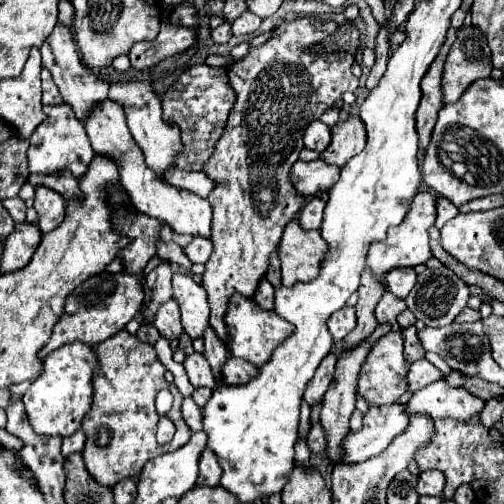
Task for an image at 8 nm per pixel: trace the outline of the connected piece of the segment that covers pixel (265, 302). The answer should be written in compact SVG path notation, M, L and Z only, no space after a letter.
M263 278L261 282L259 282L259 286L257 286L257 290L255 290L255 294L253 294L253 300L259 304L259 306L263 306L263 308L273 308L273 300L275 300L275 290L273 290L273 286L269 284L269 280L267 278Z

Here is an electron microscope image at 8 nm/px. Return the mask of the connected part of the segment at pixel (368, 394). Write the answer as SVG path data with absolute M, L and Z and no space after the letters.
M387 332L371 346L371 350L361 366L357 394L363 396L369 406L395 404L401 398L401 394L407 392L407 374L409 374L409 362L403 356L401 332Z

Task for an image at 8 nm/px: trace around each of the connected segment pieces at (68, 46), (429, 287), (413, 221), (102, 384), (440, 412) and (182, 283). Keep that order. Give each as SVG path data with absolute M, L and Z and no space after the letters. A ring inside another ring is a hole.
M57 22L57 26L53 28L53 32L47 36L47 40L41 46L41 56L43 56L43 66L51 72L53 82L61 90L63 100L69 106L73 106L75 116L79 120L83 120L83 116L87 116L87 110L93 104L97 104L103 98L107 98L109 84L107 82L101 82L91 70L87 70L87 66L83 66L83 62L79 60L79 54L77 54L77 48L75 48L75 42L73 42L73 34L71 34L71 28L69 26Z
M449 268L443 270L425 270L423 274L417 276L417 284L413 286L411 294L407 296L407 308L415 314L417 320L425 322L429 328L443 328L455 320L455 316L467 306L469 298L469 288L467 284L455 276Z
M419 192L415 194L415 202L411 202L411 210L407 212L407 218L391 228L387 232L387 238L381 240L381 242L375 242L367 254L367 266L369 270L375 274L375 278L387 286L385 282L385 274L391 270L391 268L405 268L405 266L417 266L417 264L425 264L429 258L431 258L431 250L429 250L429 226L435 224L435 194L431 192Z
M121 330L113 338L99 342L95 352L99 356L99 366L93 374L93 406L89 414L83 418L81 426L87 436L83 460L95 482L113 488L117 482L125 478L139 478L147 460L181 448L183 444L187 444L193 432L181 416L183 396L175 388L175 384L169 384L163 378L165 366L157 360L157 354L151 344L141 342L127 330ZM163 388L167 388L175 398L173 408L167 412L167 418L175 424L177 432L169 444L159 446L155 438L159 422L155 396Z
M437 380L417 390L405 404L409 414L429 414L431 418L471 420L483 412L483 400L465 388L453 388L445 380Z
M175 272L173 274L173 300L181 308L181 322L189 338L197 338L203 334L209 324L209 304L207 294L201 284L193 280L189 274Z

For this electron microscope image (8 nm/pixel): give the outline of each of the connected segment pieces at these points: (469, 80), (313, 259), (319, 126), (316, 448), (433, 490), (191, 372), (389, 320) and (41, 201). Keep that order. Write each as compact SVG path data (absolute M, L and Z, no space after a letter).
M461 26L457 40L445 60L443 72L443 102L455 102L479 78L489 78L493 70L487 38L477 26Z
M299 220L289 222L279 244L283 286L315 278L315 274L319 274L323 250L327 250L327 242L323 242L319 230L305 230Z
M315 120L315 122L311 122L311 126L305 130L303 142L305 142L305 148L323 154L325 148L331 144L331 128L329 128L327 124L323 124L321 120Z
M315 424L315 426L311 428L309 436L307 436L307 446L309 446L309 450L311 450L313 454L319 454L319 452L323 452L323 442L325 442L325 438L323 438L323 428L321 428L319 424Z
M425 470L419 474L419 480L417 480L417 492L423 496L439 496L443 494L443 488L445 488L445 478L443 478L443 472L439 470Z
M189 354L183 362L185 370L187 370L187 376L189 376L189 382L195 386L195 388L215 388L217 386L217 380L213 376L213 370L207 362L207 358L203 354Z
M385 292L375 308L375 318L379 324L389 324L391 330L399 330L399 324L397 324L397 314L401 314L405 310L405 302L395 298L391 292Z
M39 186L35 188L35 210L39 214L41 232L51 232L63 220L65 198L55 194L55 190L47 190L45 186Z

